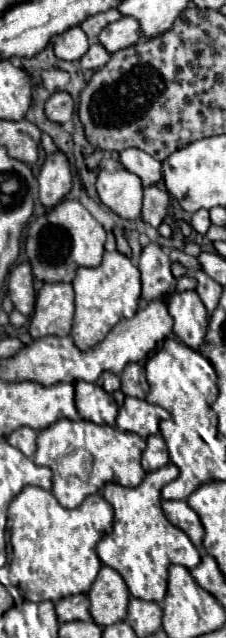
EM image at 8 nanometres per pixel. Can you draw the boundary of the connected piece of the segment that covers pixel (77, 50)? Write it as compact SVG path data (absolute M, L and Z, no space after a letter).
M79 26L69 28L65 34L57 36L53 46L55 46L55 56L59 60L67 60L67 62L79 60L89 50L87 36L85 36L85 32Z

